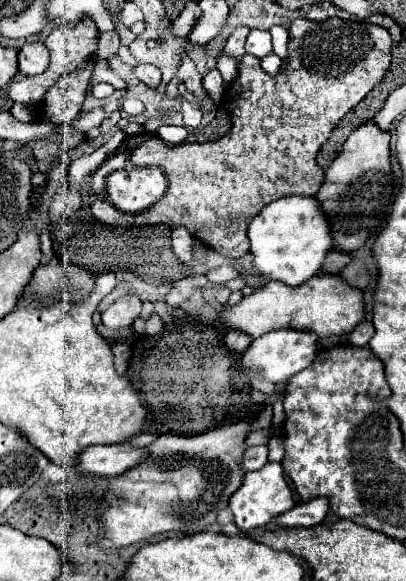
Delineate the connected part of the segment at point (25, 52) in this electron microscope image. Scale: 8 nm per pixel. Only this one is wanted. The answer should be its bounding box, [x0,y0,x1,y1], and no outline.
[19,41,49,75]

